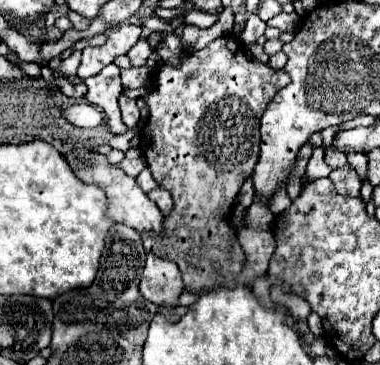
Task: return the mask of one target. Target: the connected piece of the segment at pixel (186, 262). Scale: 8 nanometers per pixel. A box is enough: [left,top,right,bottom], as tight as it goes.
[140,34,290,294]

